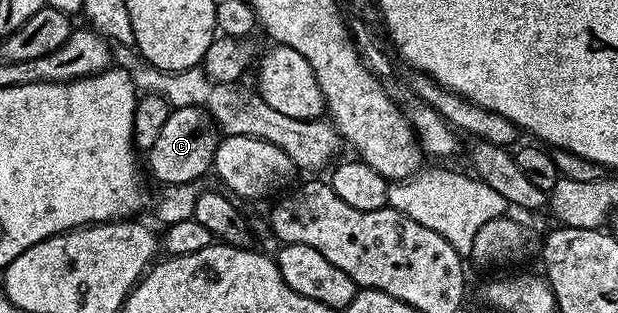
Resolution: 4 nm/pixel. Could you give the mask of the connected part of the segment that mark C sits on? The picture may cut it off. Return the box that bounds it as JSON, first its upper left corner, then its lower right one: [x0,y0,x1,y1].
[147,106,219,187]

